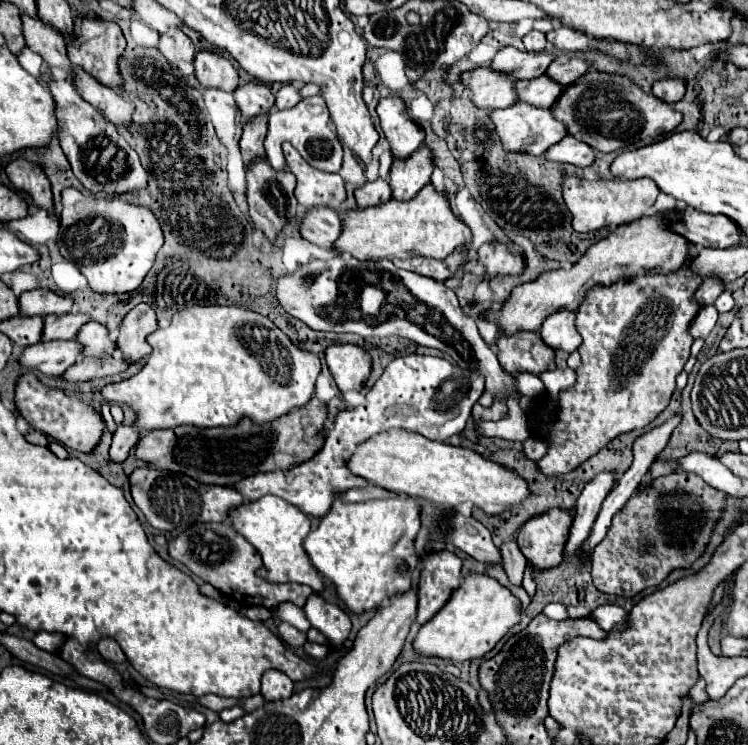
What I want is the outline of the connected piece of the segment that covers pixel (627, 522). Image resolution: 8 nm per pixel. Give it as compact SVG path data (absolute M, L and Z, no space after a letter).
M673 472L669 476L653 480L649 490L633 494L631 500L625 504L625 508L613 516L613 524L607 536L595 546L591 554L593 584L607 594L633 596L649 586L659 586L671 570L691 566L693 560L703 552L705 544L709 542L715 522L721 518L723 502L725 502L725 494L705 484L695 474Z

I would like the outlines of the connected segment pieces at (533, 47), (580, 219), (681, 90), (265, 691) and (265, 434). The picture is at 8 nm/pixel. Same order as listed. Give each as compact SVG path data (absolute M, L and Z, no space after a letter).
M533 30L527 36L523 36L523 44L525 44L525 50L529 50L529 52L541 52L541 50L545 50L547 40L545 40L543 32Z
M565 176L565 180L563 180L563 198L565 198L569 212L573 214L573 228L577 232L595 232L599 228L613 230L621 224L629 224L651 210L659 192L661 190L657 188L657 184L653 184L653 180L649 180L649 178L627 180L627 182L623 182L623 180L587 182L587 180Z
M661 80L653 84L653 96L661 98L667 104L675 104L685 94L685 82L683 80Z
M275 668L267 670L263 674L261 694L265 696L267 702L289 698L293 694L293 680L285 672L281 672L281 670L275 670Z
M313 398L307 406L295 408L291 414L261 426L245 418L237 426L229 428L177 426L169 430L151 430L139 440L139 444L135 446L135 454L139 456L139 460L145 460L155 468L183 472L203 484L233 486L245 476L271 470L289 470L295 464L309 460L321 448L321 436L317 434L323 428L325 414L325 404Z

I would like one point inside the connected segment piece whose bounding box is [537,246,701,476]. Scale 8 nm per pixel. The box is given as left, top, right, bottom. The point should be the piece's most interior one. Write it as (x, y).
(643, 323)

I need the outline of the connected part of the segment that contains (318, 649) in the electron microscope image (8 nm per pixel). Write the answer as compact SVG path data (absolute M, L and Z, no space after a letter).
M307 642L307 644L303 646L303 650L305 650L305 654L307 654L311 660L323 660L323 658L327 656L327 652L329 652L327 646L323 646L323 644L311 644L311 642Z

